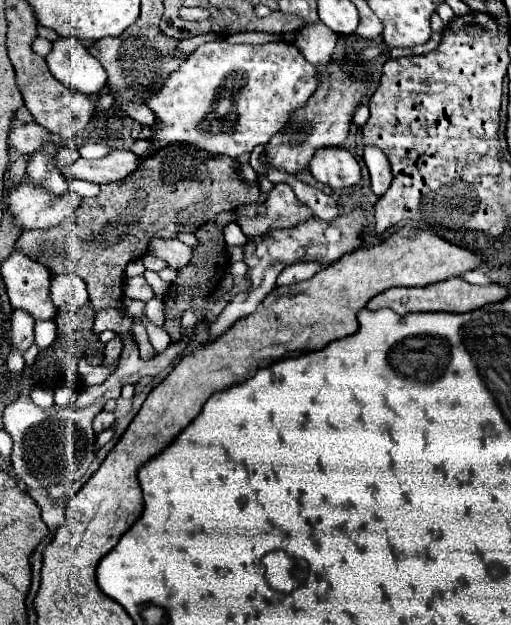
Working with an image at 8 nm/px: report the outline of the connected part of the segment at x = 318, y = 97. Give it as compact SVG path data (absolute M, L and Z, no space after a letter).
M342 59L332 61L328 71L330 71L328 81L318 71L320 87L308 99L308 105L304 105L304 109L298 109L292 115L292 121L280 133L276 133L276 137L272 137L272 141L266 145L266 157L268 157L266 161L272 169L286 171L290 175L302 173L320 147L340 147L344 143L344 139L348 137L348 127L354 117L354 111L362 101L366 101L368 81L366 81L366 77L356 81L354 73L350 73L350 75L344 73Z

